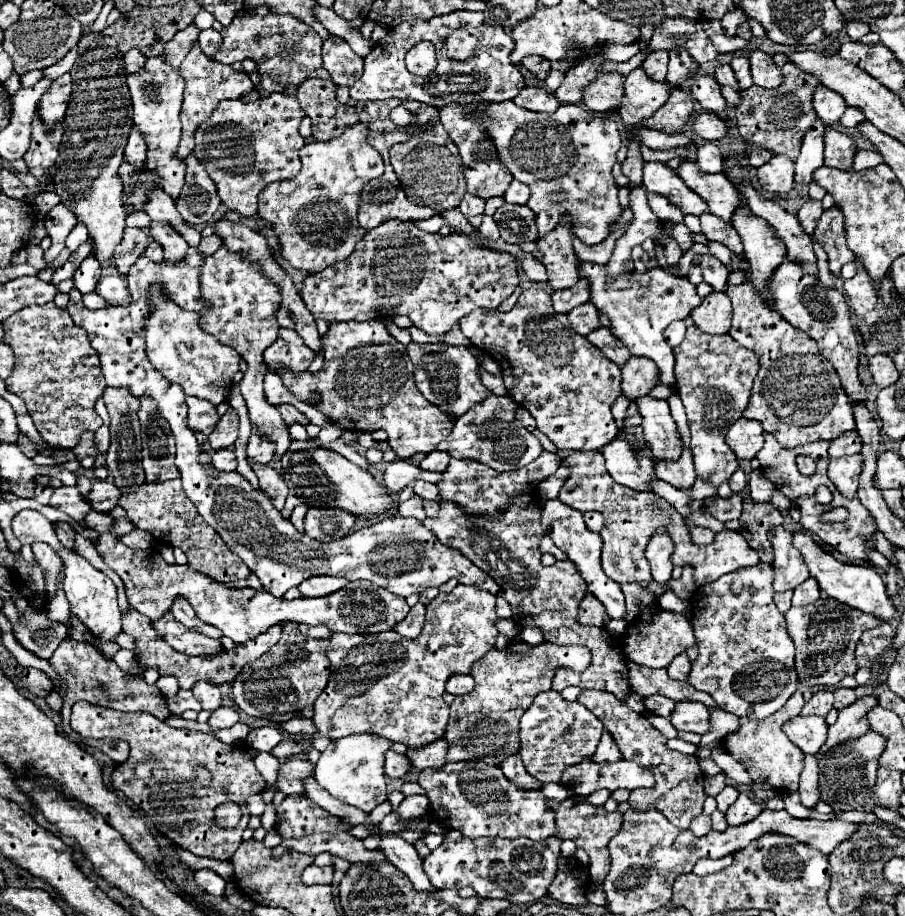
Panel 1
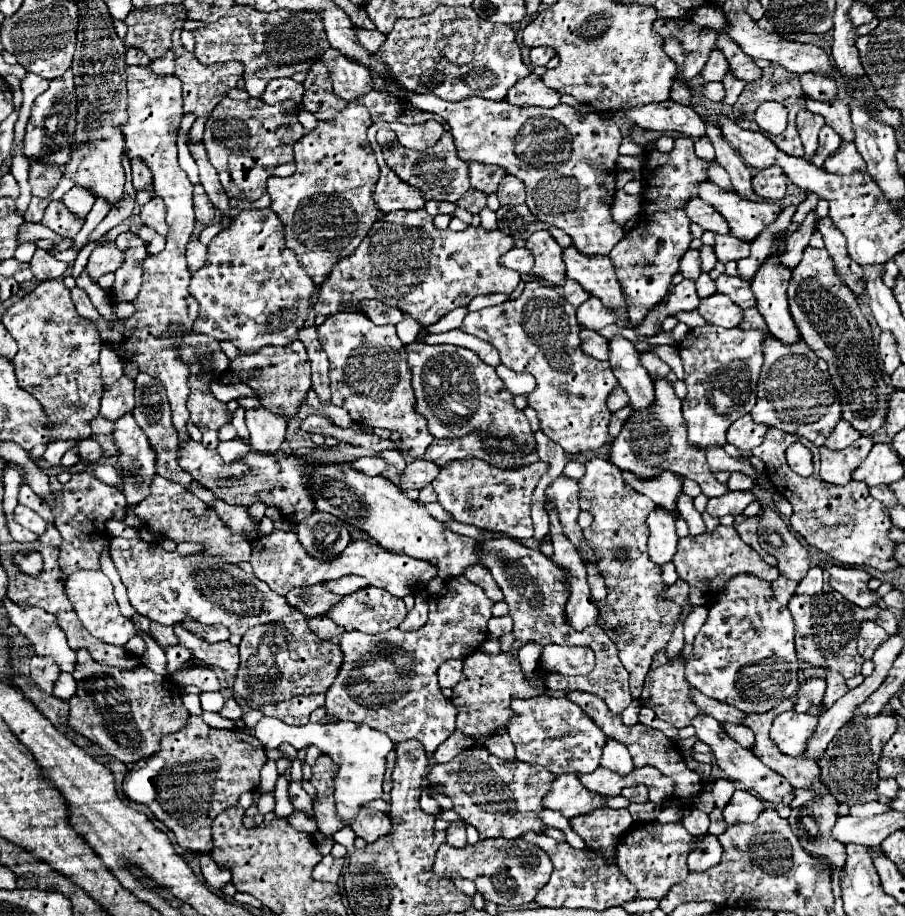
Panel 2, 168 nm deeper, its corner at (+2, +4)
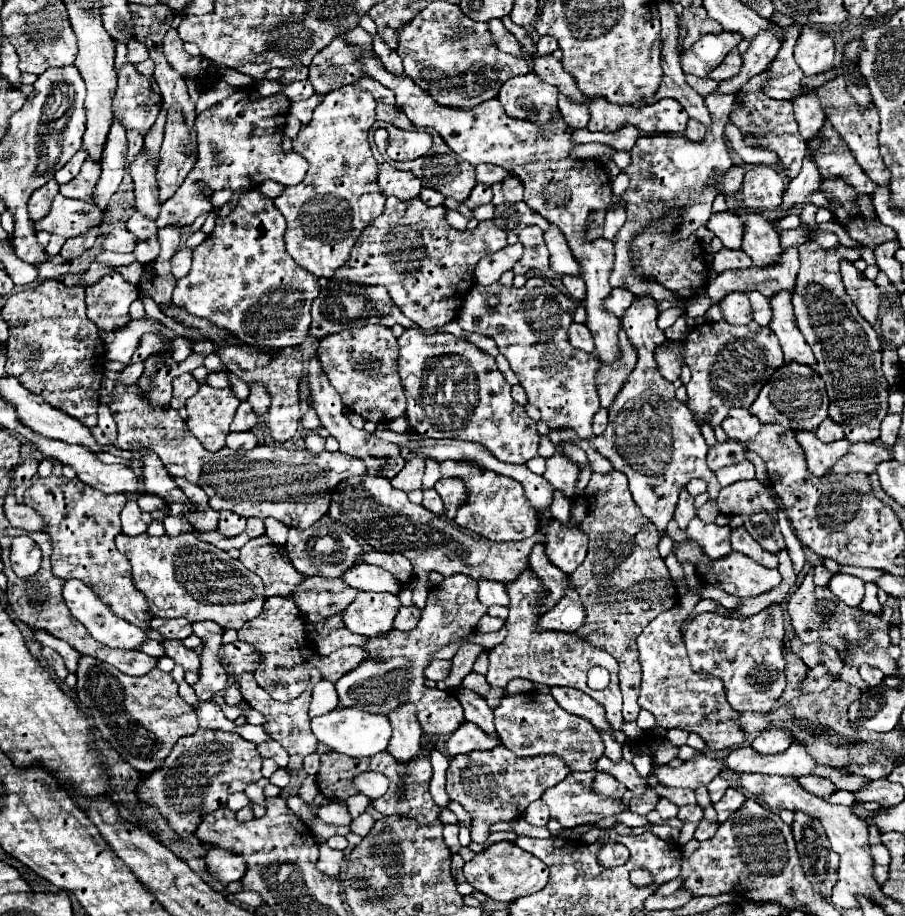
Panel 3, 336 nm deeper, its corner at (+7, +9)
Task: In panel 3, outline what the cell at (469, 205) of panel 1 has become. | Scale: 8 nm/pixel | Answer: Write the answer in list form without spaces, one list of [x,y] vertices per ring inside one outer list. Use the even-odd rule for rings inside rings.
[[[478,183],[478,185],[472,189],[470,197],[464,201],[464,205],[466,205],[468,209],[474,209],[474,207],[478,207],[478,205],[490,203],[490,199],[492,199],[492,189],[490,189],[488,185],[480,185],[480,183]]]

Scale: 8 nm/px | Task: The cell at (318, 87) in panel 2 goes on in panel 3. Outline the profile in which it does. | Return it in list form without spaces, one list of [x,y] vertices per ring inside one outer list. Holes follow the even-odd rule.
[[[334,39],[322,53],[318,53],[310,65],[308,81],[312,83],[314,91],[318,95],[326,95],[342,85],[354,83],[358,77],[362,77],[362,69],[358,69],[358,63],[354,61],[354,53],[342,45],[342,41]]]

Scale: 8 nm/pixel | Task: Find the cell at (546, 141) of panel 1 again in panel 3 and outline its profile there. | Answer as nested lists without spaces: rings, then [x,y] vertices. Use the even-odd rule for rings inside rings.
[[[360,25],[342,33],[340,39],[344,39],[358,53],[358,63],[362,65],[366,75],[370,75],[372,79],[380,81],[384,87],[394,91],[396,105],[408,115],[408,119],[414,125],[434,127],[442,135],[446,145],[470,165],[474,167],[480,163],[500,165],[510,175],[516,175],[524,183],[526,187],[524,203],[530,205],[530,209],[540,213],[544,219],[548,219],[566,235],[566,241],[576,261],[582,267],[582,279],[586,281],[586,287],[588,287],[586,301],[584,301],[584,307],[588,313],[586,327],[592,331],[592,337],[596,343],[596,355],[606,365],[616,363],[620,357],[618,333],[622,329],[622,323],[618,317],[602,309],[602,299],[612,291],[608,277],[614,263],[614,243],[602,237],[594,241],[586,237],[590,213],[606,209],[614,193],[610,187],[610,177],[606,175],[604,165],[600,161],[570,157],[570,151],[576,147],[576,143],[572,141],[572,129],[566,125],[564,117],[556,113],[552,121],[542,125],[528,119],[520,121],[514,117],[506,117],[506,111],[502,109],[498,99],[488,99],[470,109],[438,105],[434,97],[422,91],[410,77],[394,75],[382,65],[380,57],[372,51],[372,37]],[[530,151],[534,151],[534,155],[530,155]]]

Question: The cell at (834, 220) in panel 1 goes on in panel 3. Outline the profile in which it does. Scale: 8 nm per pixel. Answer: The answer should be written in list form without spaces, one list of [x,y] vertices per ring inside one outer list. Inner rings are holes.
[[[848,259],[840,261],[840,273],[842,273],[842,279],[844,279],[844,287],[846,287],[848,295],[852,297],[854,305],[858,307],[860,315],[870,325],[874,325],[876,315],[878,315],[880,297],[882,297],[880,289],[876,287],[874,281],[862,277],[862,273]]]

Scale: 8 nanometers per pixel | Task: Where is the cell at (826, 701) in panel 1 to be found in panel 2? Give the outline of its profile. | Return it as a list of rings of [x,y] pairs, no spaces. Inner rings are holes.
[[[807,678],[795,694],[795,710],[807,712],[811,706],[819,706],[825,694],[825,680],[823,678]]]

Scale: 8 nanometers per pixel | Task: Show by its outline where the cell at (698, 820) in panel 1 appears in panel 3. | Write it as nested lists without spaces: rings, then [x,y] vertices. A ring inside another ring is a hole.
[[[684,805],[680,807],[678,819],[682,819],[684,823],[700,823],[704,817],[704,811],[700,805]]]

